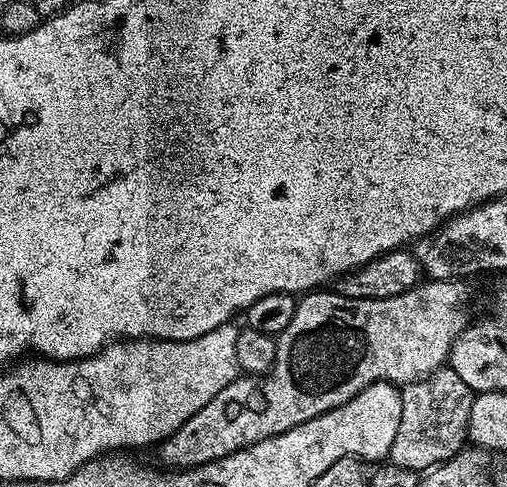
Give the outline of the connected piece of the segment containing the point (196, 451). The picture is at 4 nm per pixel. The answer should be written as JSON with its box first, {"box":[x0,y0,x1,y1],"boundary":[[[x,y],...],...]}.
{"box":[159,279,471,471],"boundary":[[[463,279],[453,281],[432,281],[424,280],[422,283],[412,287],[409,291],[405,291],[401,295],[393,295],[385,299],[353,299],[341,295],[338,291],[331,293],[323,293],[327,291],[311,291],[306,295],[298,298],[295,314],[289,323],[289,327],[285,327],[285,331],[278,334],[277,344],[275,347],[275,362],[271,365],[271,369],[262,375],[239,375],[235,380],[230,381],[224,389],[217,391],[217,395],[213,395],[213,399],[209,399],[209,403],[205,403],[205,407],[201,407],[201,411],[197,411],[183,426],[178,429],[174,435],[167,437],[159,446],[159,457],[164,461],[162,464],[171,471],[182,471],[184,469],[196,469],[199,465],[208,465],[222,457],[233,455],[242,449],[248,449],[253,443],[269,439],[273,435],[281,435],[285,431],[289,431],[293,427],[297,427],[301,423],[305,423],[309,419],[313,419],[322,413],[333,411],[337,407],[341,407],[341,403],[345,403],[349,399],[353,399],[353,395],[357,395],[365,387],[369,387],[378,381],[389,381],[392,385],[400,387],[410,385],[413,381],[420,381],[423,377],[428,377],[430,373],[434,373],[437,369],[444,368],[447,356],[452,356],[455,338],[463,334],[464,329],[469,324],[467,318],[467,308],[471,305],[471,293],[467,290],[468,282]]]}

